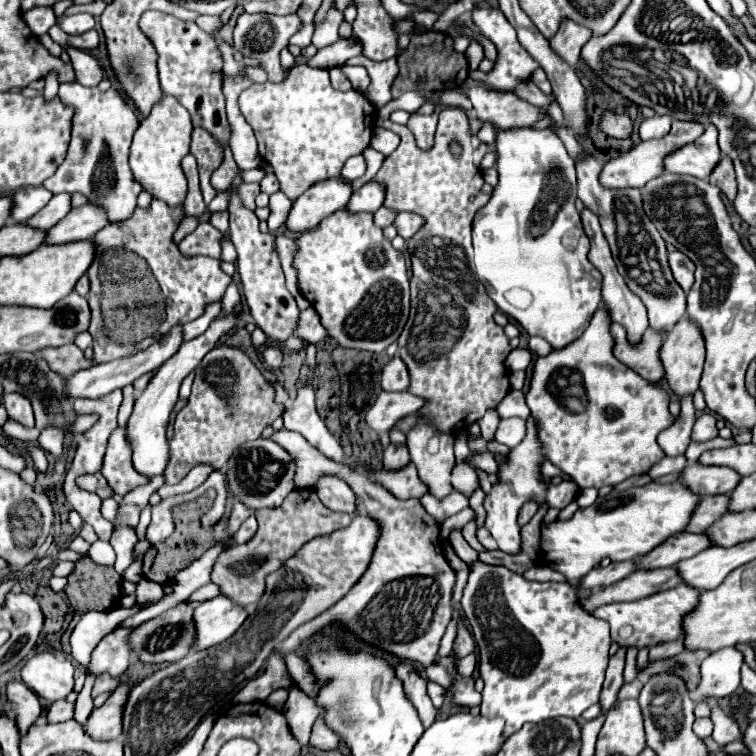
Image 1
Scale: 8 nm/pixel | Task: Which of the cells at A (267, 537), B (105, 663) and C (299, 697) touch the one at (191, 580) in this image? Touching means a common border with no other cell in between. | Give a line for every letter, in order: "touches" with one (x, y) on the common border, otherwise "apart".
A: touches (214, 564)
B: touches (125, 627)
C: apart

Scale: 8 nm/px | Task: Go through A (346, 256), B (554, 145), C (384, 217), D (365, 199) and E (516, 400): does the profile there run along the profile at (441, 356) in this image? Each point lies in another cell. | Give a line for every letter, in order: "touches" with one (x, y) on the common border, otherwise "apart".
A: touches (409, 306)
B: touches (474, 262)
C: touches (390, 208)
D: touches (385, 188)
E: touches (504, 398)

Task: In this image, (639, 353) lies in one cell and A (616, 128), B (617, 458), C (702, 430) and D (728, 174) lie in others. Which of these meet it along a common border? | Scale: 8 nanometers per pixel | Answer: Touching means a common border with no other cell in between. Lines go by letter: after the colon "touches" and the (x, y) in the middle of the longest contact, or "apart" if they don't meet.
A: apart
B: touches (624, 363)
C: apart
D: apart

